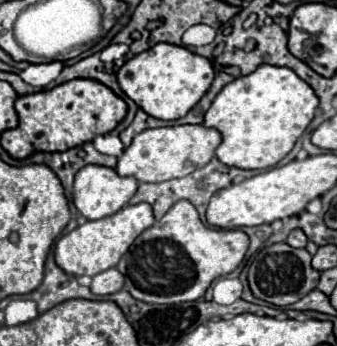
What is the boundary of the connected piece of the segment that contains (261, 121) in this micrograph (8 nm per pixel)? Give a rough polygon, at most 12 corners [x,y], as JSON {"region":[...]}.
{"region":[[260,65],[216,95],[204,127],[224,165],[262,171],[310,125],[316,93]]}

